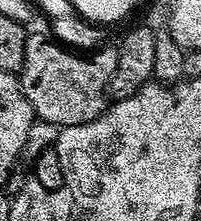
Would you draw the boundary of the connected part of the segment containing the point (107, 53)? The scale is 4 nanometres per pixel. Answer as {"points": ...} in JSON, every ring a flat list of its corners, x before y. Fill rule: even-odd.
{"points":[[29,34,26,57,18,73,20,88,26,101,30,101,33,116,61,128,94,121,106,109,104,97,106,98,106,92,109,90,115,66,118,65,117,48,104,45,87,55,77,53,51,38,43,39,35,34]]}

